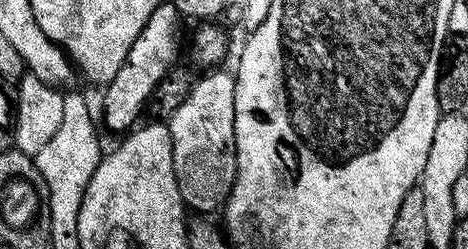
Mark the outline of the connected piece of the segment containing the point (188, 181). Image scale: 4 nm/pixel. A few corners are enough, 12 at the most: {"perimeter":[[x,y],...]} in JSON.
{"perimeter":[[234,73],[168,117],[186,209],[213,214],[237,173]]}

